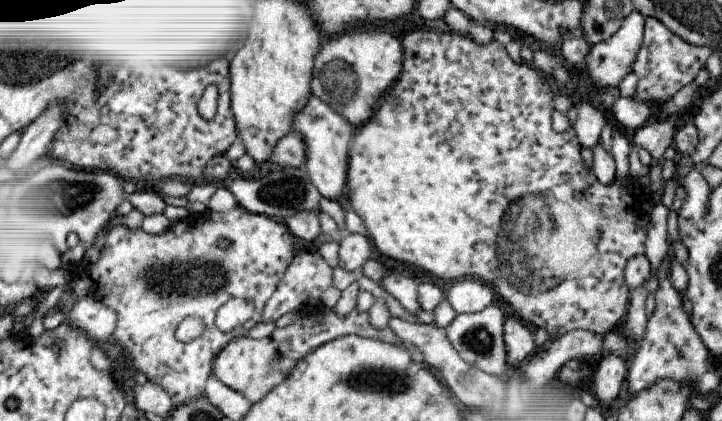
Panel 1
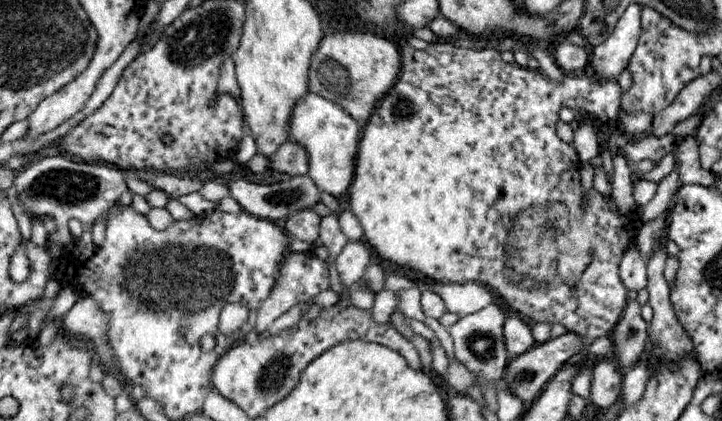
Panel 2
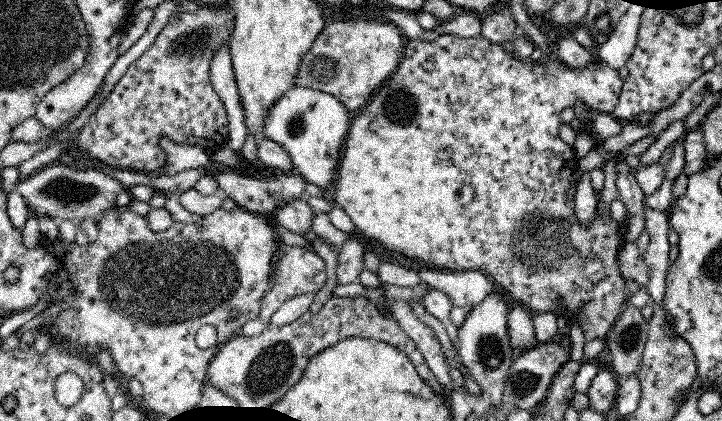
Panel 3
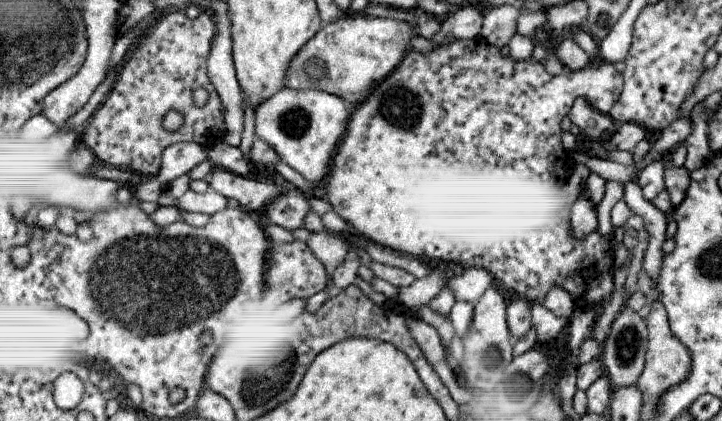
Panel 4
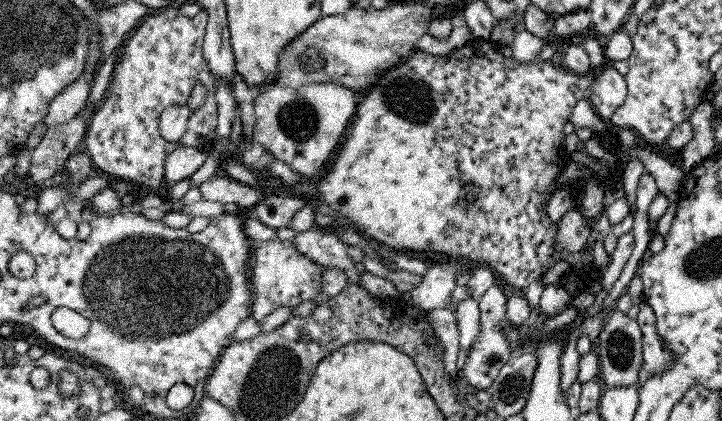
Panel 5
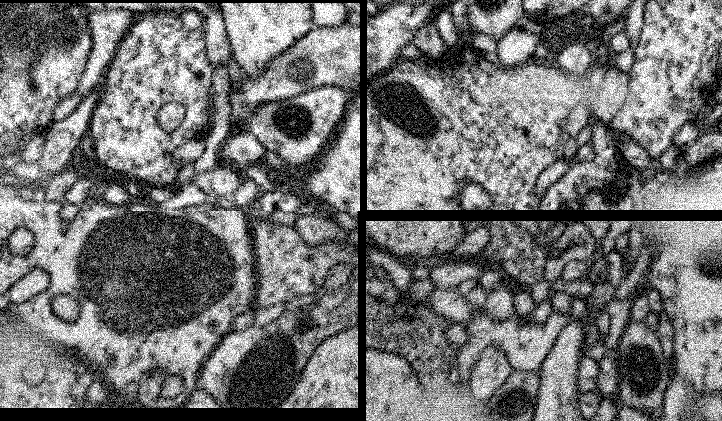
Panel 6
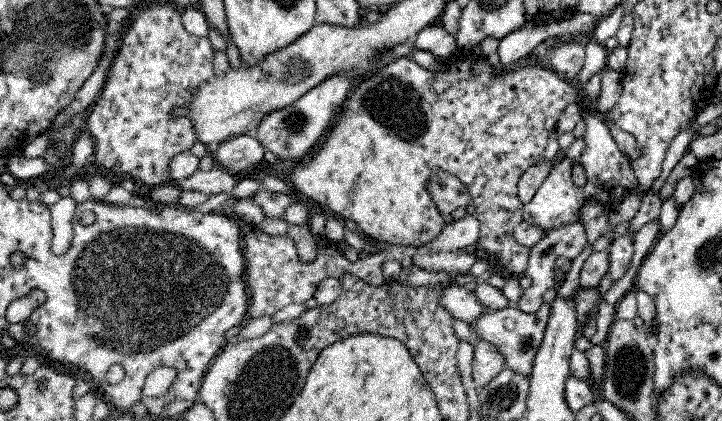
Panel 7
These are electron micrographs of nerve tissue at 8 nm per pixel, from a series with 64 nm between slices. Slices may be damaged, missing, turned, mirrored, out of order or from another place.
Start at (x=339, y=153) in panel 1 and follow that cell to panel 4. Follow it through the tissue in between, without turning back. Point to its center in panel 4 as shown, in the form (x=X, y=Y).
(x=305, y=126)

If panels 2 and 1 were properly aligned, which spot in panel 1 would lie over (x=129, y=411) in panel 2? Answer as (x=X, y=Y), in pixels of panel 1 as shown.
(x=130, y=405)

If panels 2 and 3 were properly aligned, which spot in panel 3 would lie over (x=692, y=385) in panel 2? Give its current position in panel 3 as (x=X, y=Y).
(x=691, y=384)

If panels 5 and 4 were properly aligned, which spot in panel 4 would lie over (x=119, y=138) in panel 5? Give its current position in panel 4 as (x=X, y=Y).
(x=120, y=134)

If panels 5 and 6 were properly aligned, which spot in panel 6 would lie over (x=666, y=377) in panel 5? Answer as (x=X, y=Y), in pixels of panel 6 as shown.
(x=688, y=392)

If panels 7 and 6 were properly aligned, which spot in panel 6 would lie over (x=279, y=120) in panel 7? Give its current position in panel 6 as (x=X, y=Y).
(x=277, y=118)

